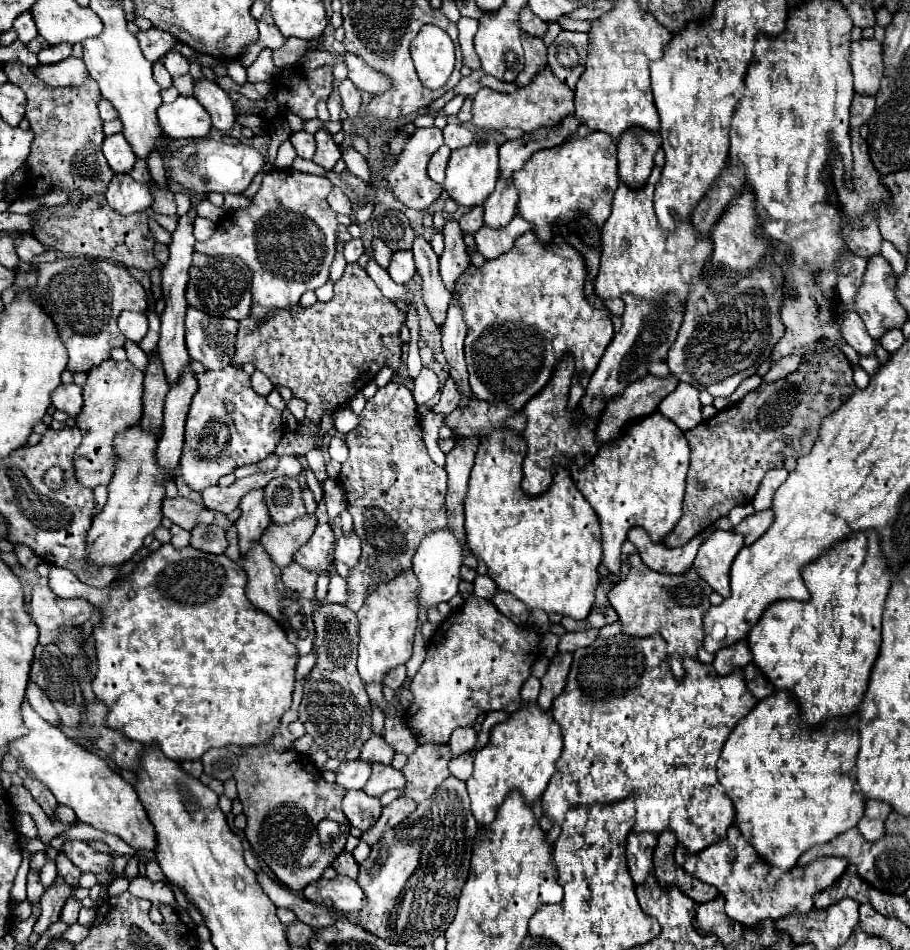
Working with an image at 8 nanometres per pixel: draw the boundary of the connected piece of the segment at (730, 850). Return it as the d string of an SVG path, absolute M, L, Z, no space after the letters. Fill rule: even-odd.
M731 825L727 839L709 845L709 849L703 849L703 853L697 853L695 857L685 857L681 867L699 881L705 881L719 889L719 893L727 901L725 911L731 919L747 927L755 927L765 919L777 921L787 915L809 915L813 909L813 895L825 891L843 875L847 859L821 857L819 861L813 861L805 869L795 867L787 873L779 873L777 869L773 871L771 867L763 865L763 861L755 857L751 845L747 845L747 841L741 837L739 829ZM769 871L771 871L771 885L767 881Z

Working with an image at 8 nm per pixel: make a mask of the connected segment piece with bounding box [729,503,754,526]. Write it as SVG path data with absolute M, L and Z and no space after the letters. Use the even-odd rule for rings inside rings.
M752 504L741 505L733 508L729 513L729 519L732 522L733 526L738 525L743 519L754 514L754 509ZM744 508L744 509L741 509Z

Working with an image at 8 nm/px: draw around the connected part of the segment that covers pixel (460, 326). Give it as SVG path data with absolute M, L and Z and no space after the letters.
M453 295L449 309L447 309L447 319L441 327L441 343L443 343L443 353L447 357L447 363L451 367L449 375L455 381L461 401L459 409L465 409L469 401L473 399L471 387L467 381L467 367L465 367L465 357L463 357L463 343L467 335L467 323L463 319L463 307L459 303L459 297Z

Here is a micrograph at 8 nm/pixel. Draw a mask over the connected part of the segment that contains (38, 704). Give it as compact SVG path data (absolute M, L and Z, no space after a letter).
M27 685L27 701L31 703L31 707L51 725L59 725L59 715L55 711L55 707L51 705L51 701L47 699L47 695L43 691L39 691L37 685Z

